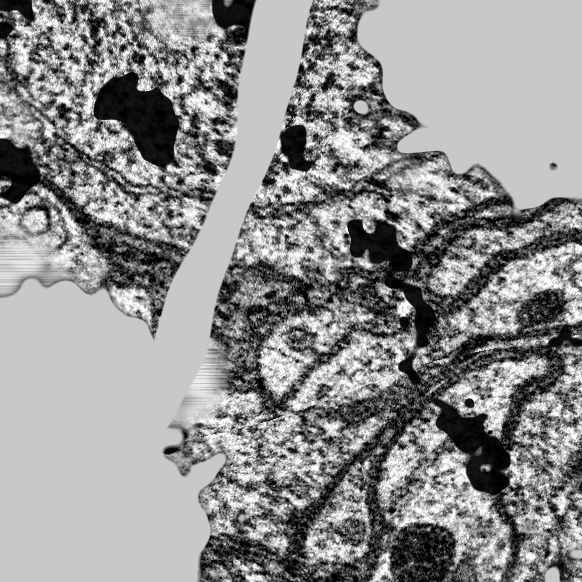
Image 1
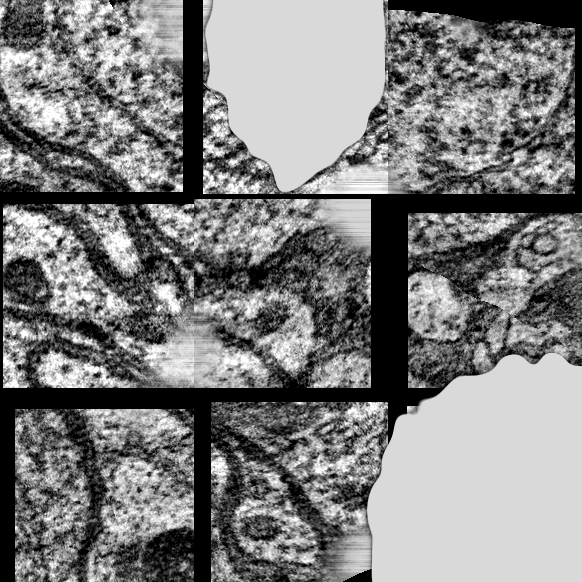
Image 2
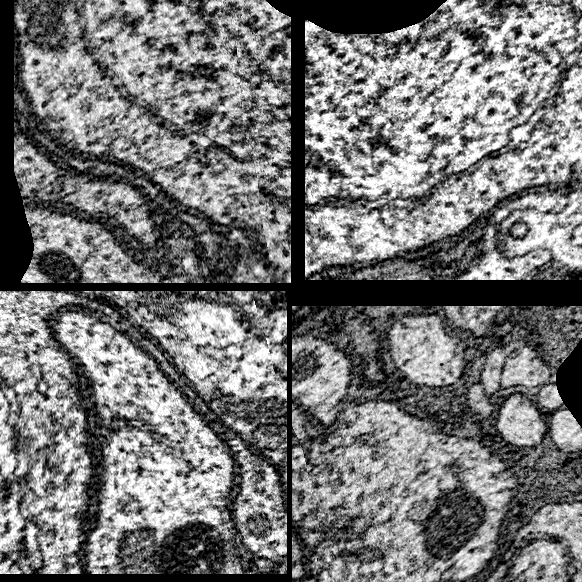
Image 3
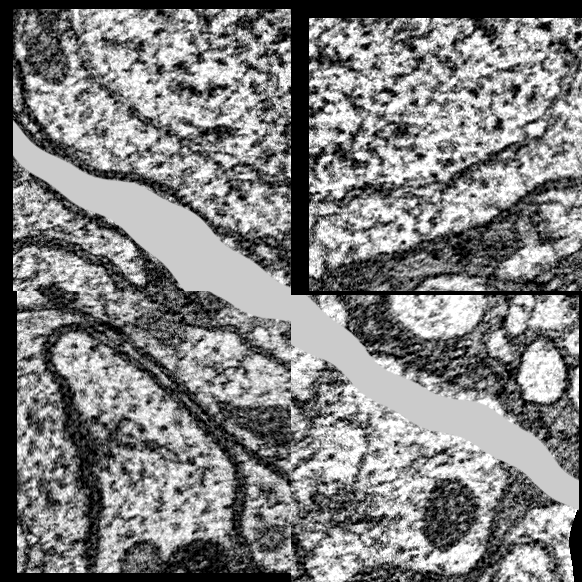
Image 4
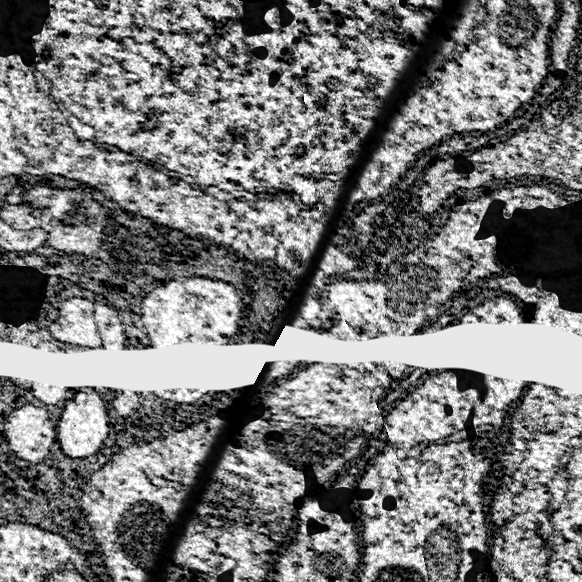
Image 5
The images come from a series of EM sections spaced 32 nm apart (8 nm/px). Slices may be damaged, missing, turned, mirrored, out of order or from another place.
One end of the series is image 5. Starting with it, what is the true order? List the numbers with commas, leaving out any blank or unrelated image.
5, 4, 3, 2, 1

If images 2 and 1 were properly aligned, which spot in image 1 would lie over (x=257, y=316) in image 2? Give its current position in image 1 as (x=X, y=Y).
(x=310, y=333)

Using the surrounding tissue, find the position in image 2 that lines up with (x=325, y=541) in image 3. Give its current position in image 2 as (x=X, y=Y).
(x=345, y=500)

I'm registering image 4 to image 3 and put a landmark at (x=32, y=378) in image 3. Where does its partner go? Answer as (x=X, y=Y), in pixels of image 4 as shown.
(x=24, y=412)

